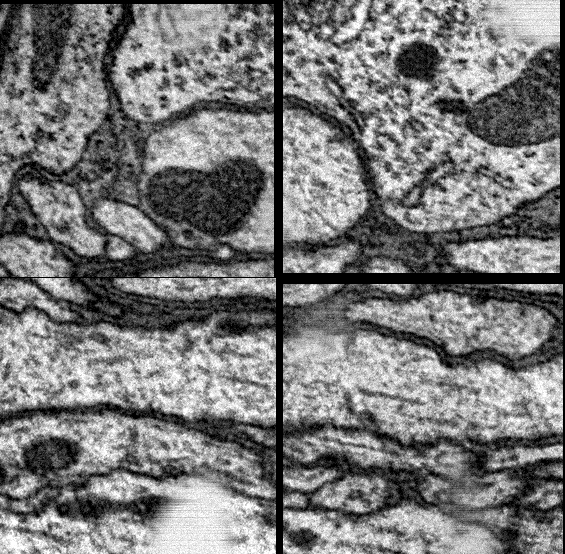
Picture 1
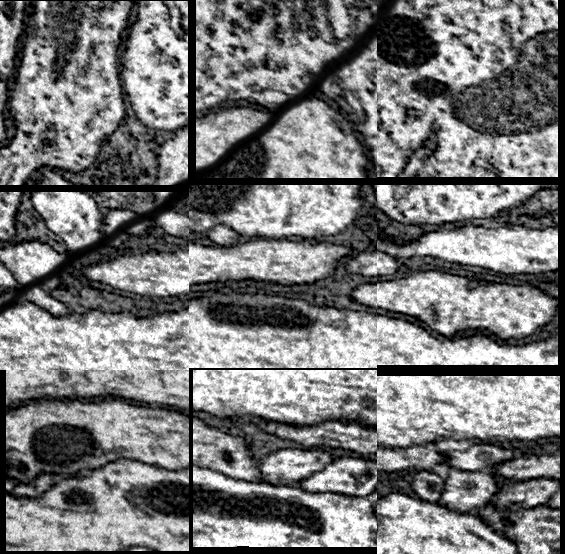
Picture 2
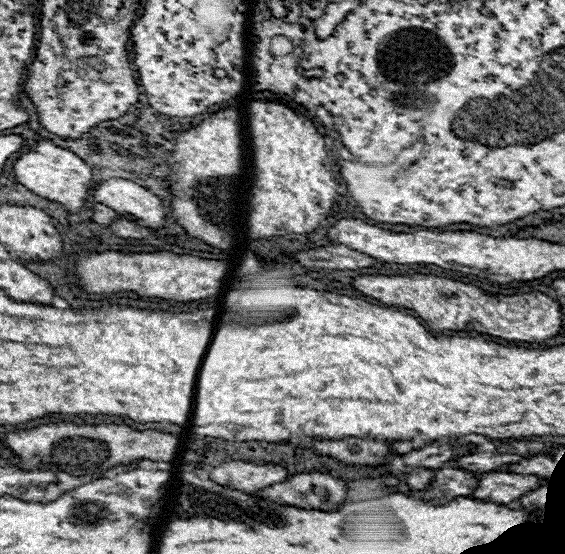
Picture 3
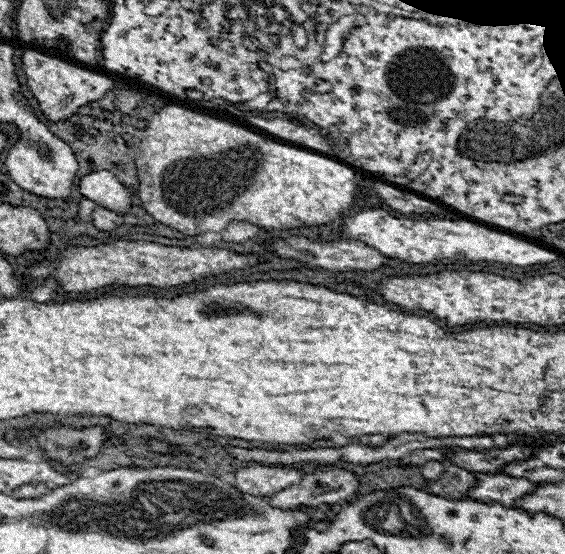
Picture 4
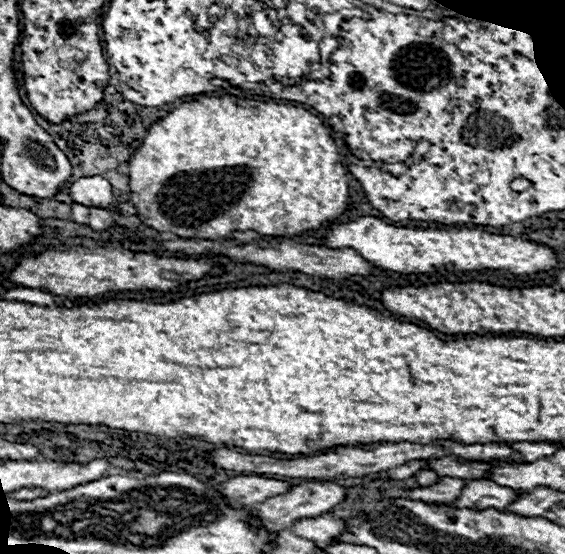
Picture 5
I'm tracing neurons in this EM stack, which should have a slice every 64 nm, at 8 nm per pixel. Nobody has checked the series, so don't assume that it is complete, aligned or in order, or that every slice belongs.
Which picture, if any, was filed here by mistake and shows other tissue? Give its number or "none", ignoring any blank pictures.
none

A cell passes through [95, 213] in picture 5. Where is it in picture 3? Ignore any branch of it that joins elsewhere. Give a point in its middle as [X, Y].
[126, 228]

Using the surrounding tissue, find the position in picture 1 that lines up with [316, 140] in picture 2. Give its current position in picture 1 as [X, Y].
[311, 153]

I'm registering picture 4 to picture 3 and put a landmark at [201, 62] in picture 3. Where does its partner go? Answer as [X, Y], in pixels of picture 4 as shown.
[169, 76]

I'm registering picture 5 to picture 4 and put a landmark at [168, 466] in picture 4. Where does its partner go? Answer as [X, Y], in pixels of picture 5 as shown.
[166, 471]

